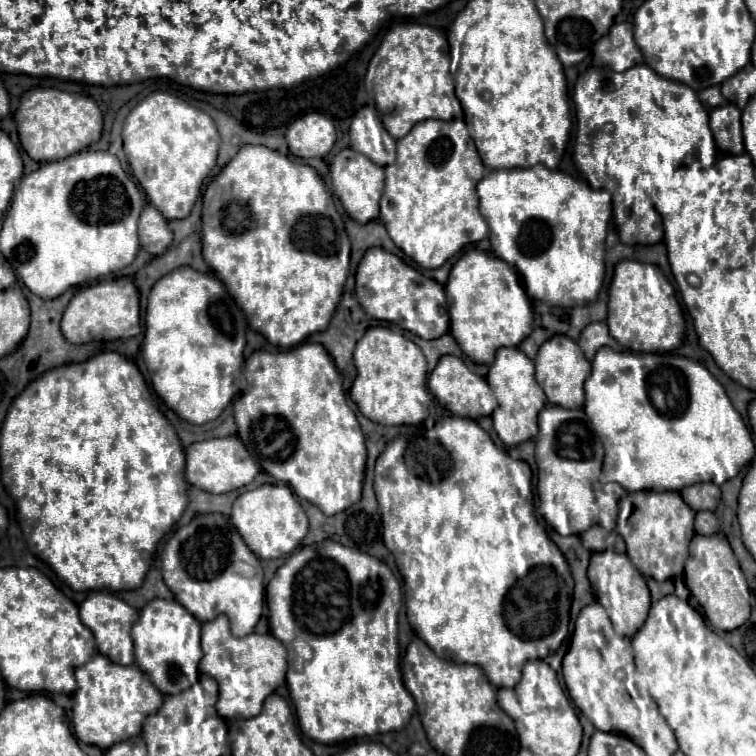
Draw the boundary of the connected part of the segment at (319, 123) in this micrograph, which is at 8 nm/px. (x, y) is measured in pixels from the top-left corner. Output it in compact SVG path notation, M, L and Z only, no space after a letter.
M310 112L292 122L286 132L286 142L298 158L324 158L336 142L334 122L320 112Z

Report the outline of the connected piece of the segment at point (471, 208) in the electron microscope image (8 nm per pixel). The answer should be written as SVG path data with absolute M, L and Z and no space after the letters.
M424 120L418 122L404 138L398 140L398 154L392 166L386 166L386 188L380 200L380 220L390 238L422 268L440 268L462 248L472 246L488 236L488 224L478 212L476 184L484 178L486 168L476 152L464 120Z

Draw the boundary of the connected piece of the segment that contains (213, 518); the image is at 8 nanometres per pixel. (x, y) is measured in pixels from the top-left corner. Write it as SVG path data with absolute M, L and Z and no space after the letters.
M198 514L190 524L178 528L162 550L162 578L172 590L174 598L200 622L208 622L218 614L226 614L230 630L236 636L248 636L254 632L264 608L264 570L260 560L244 546L238 530L232 526L228 516L222 514Z

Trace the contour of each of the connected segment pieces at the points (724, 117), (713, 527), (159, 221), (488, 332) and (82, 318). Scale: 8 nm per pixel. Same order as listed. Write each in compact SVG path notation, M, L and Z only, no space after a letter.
M734 104L718 106L710 112L710 126L716 140L716 146L726 154L742 154L742 126L740 126L740 110Z
M696 512L696 534L712 536L718 532L718 518L714 512Z
M146 204L140 214L138 224L138 236L140 244L146 252L160 256L172 242L172 230L168 228L168 220L156 210L156 206Z
M468 250L462 254L462 258L452 266L448 282L444 286L448 306L450 306L450 332L462 352L474 360L476 364L492 364L494 354L502 346L518 346L524 338L530 336L532 324L534 324L534 312L532 312L532 302L524 294L524 288L518 282L516 270L508 266L508 262L500 260L498 256L482 250Z
M126 276L102 280L86 286L74 294L62 316L62 332L72 344L86 344L90 340L116 340L140 334L140 302L138 288Z

